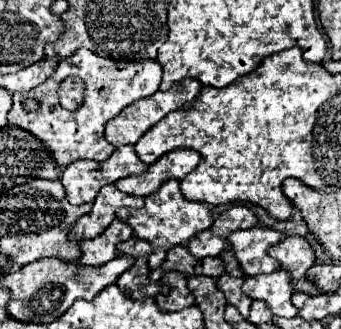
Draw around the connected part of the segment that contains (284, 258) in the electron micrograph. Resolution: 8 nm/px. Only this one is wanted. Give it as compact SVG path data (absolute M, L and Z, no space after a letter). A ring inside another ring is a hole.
M288 236L268 248L268 254L280 262L280 268L290 272L292 284L296 292L304 292L308 296L316 296L318 290L314 284L308 282L306 272L314 264L314 250L312 246L300 236Z

